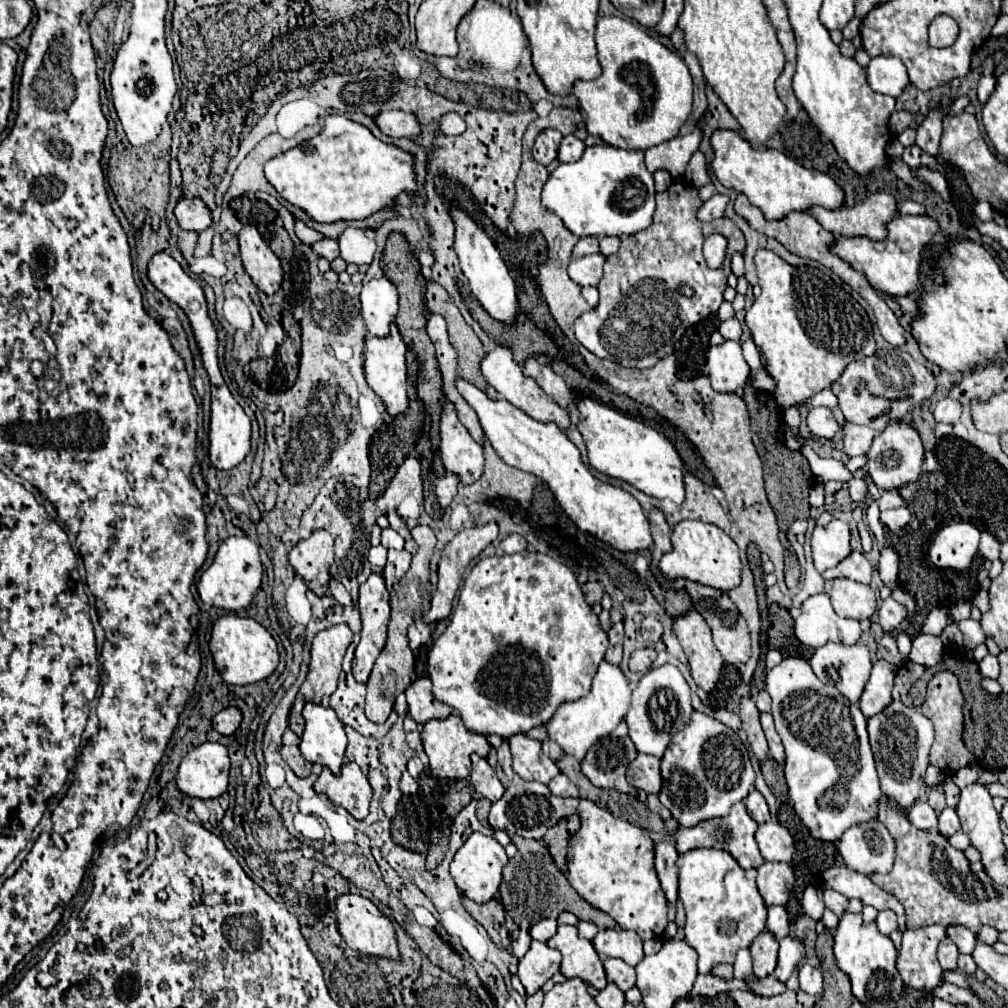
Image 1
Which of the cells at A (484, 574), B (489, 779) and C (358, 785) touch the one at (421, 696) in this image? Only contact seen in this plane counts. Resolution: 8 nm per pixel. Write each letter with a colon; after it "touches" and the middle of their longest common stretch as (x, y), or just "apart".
A: touches (436, 697)
B: apart
C: apart

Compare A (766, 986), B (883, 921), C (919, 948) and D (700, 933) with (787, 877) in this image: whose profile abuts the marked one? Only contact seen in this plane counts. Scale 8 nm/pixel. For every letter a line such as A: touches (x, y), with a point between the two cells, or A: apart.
A: apart
B: apart
C: apart
D: touches (758, 890)

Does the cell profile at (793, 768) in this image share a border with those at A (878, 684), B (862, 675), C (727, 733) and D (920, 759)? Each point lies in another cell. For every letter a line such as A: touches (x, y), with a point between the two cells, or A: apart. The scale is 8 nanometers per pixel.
A: touches (861, 711)
B: touches (830, 684)
C: apart
D: touches (873, 758)

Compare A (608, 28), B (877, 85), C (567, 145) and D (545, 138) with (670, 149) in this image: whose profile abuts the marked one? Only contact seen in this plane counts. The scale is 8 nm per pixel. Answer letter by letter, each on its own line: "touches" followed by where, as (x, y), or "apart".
A: touches (662, 142)
B: apart
C: apart
D: apart

